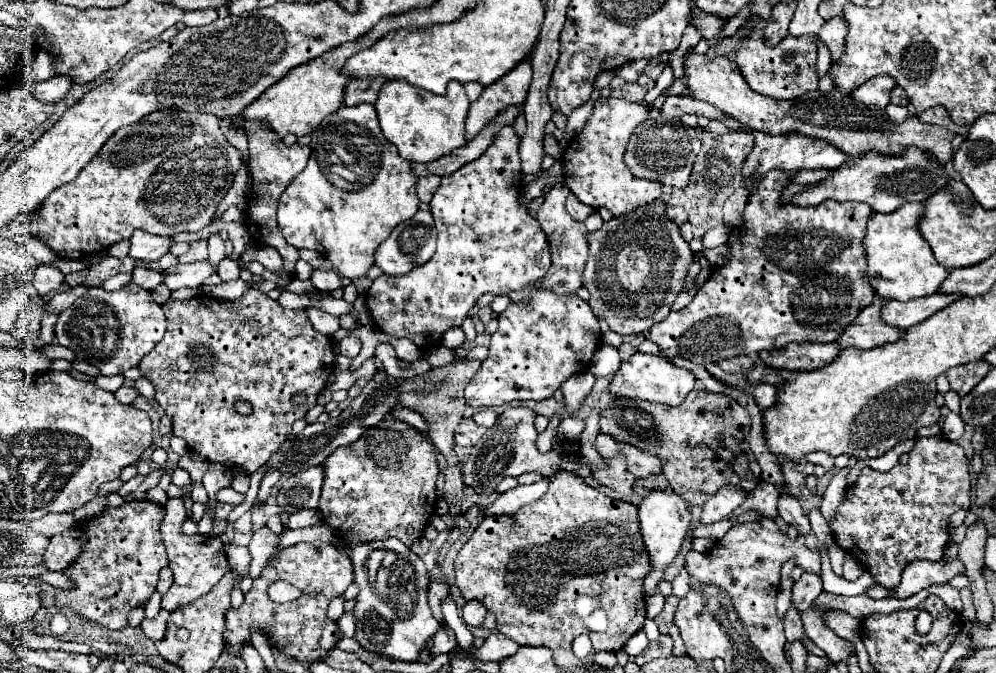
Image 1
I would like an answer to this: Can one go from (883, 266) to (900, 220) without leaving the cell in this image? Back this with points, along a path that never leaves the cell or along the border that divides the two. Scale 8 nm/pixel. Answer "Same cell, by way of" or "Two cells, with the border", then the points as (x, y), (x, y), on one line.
Same cell, by way of (887, 243)

